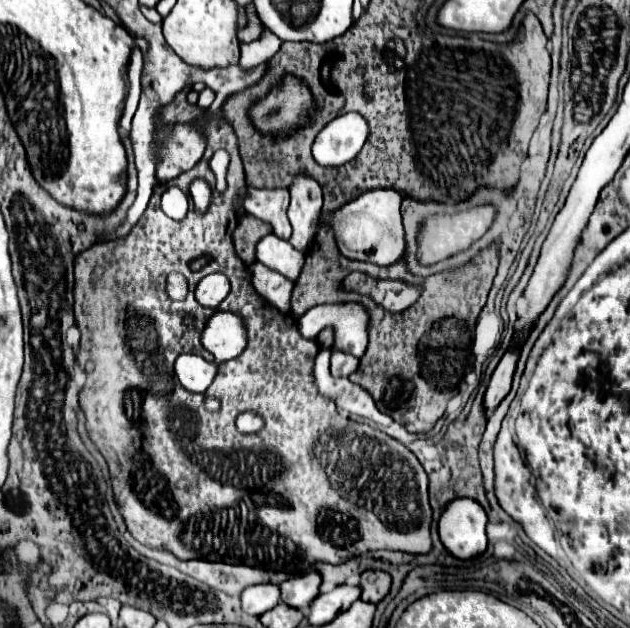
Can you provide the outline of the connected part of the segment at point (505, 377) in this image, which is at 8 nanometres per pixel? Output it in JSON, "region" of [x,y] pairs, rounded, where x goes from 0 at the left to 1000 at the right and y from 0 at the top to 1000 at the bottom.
{"region":[[[817,549],[802,559],[798,572],[792,575],[789,588],[779,597],[779,610],[776,610],[773,626],[770,626],[770,651],[789,648],[792,639],[811,623],[814,594],[817,594],[817,584],[821,584],[821,575],[824,575],[824,562],[827,562],[827,553],[817,556]]]}

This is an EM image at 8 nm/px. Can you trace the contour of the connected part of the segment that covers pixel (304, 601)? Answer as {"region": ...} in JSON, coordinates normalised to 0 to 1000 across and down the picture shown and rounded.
{"region":[[[500,909],[481,916],[481,919],[468,919],[468,922],[449,925],[443,932],[446,935],[446,957],[452,963],[459,963],[459,967],[484,970],[503,951],[506,928],[510,928],[510,919]]]}

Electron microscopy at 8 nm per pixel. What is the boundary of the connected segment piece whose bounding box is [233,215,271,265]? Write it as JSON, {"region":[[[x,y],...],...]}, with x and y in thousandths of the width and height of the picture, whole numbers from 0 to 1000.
{"region":[[[389,342],[373,371],[370,371],[370,387],[373,387],[373,400],[376,406],[398,422],[405,416],[405,390],[408,384],[427,371],[430,361],[424,361],[424,355],[411,355],[411,349],[398,349],[395,342]]]}

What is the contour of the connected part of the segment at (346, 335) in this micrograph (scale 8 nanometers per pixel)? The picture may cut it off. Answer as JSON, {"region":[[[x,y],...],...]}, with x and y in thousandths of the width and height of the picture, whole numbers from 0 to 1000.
{"region":[[[567,482],[503,486],[471,505],[471,527],[484,540],[500,540],[500,527],[522,518],[532,527],[529,553],[573,572],[583,556],[583,495]]]}

